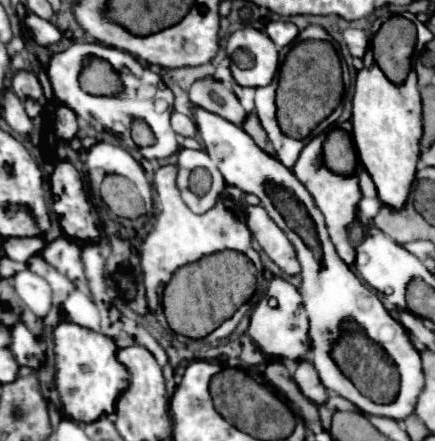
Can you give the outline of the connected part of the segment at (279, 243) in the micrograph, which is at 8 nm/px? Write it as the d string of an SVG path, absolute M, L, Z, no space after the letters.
M247 206L247 226L257 238L263 252L285 272L285 274L299 274L301 266L297 262L297 254L285 232L269 218L263 206Z

